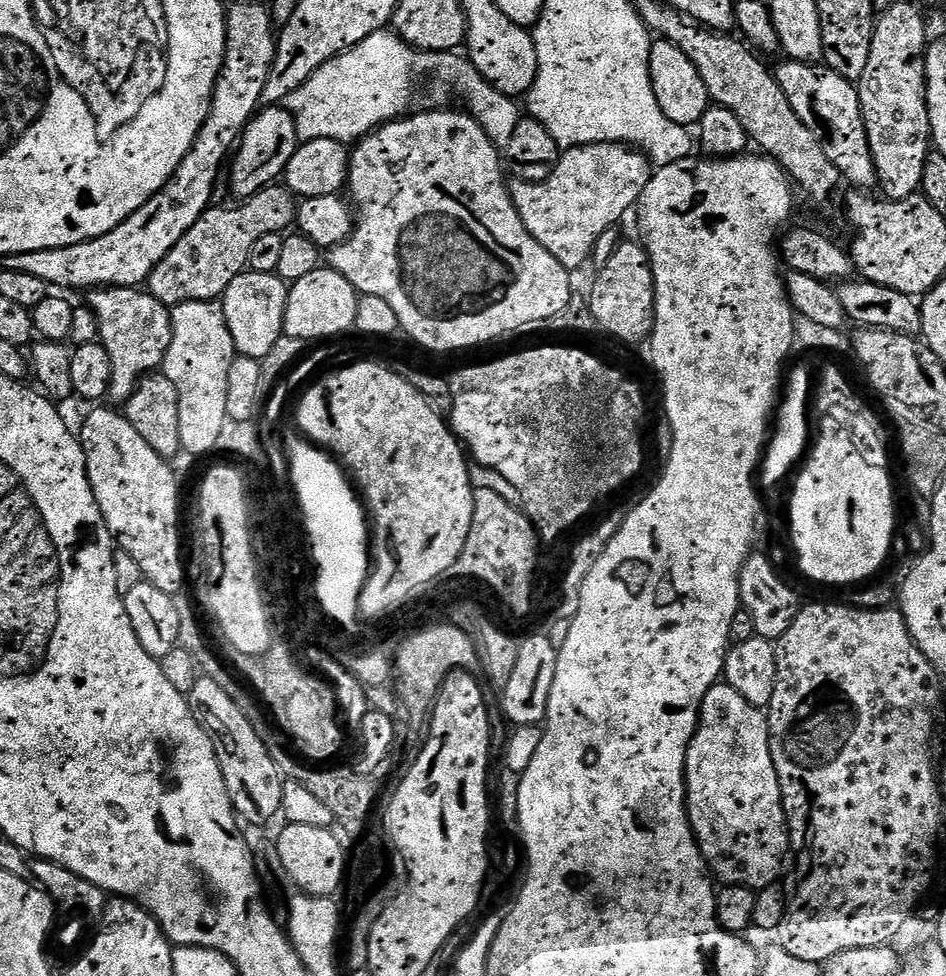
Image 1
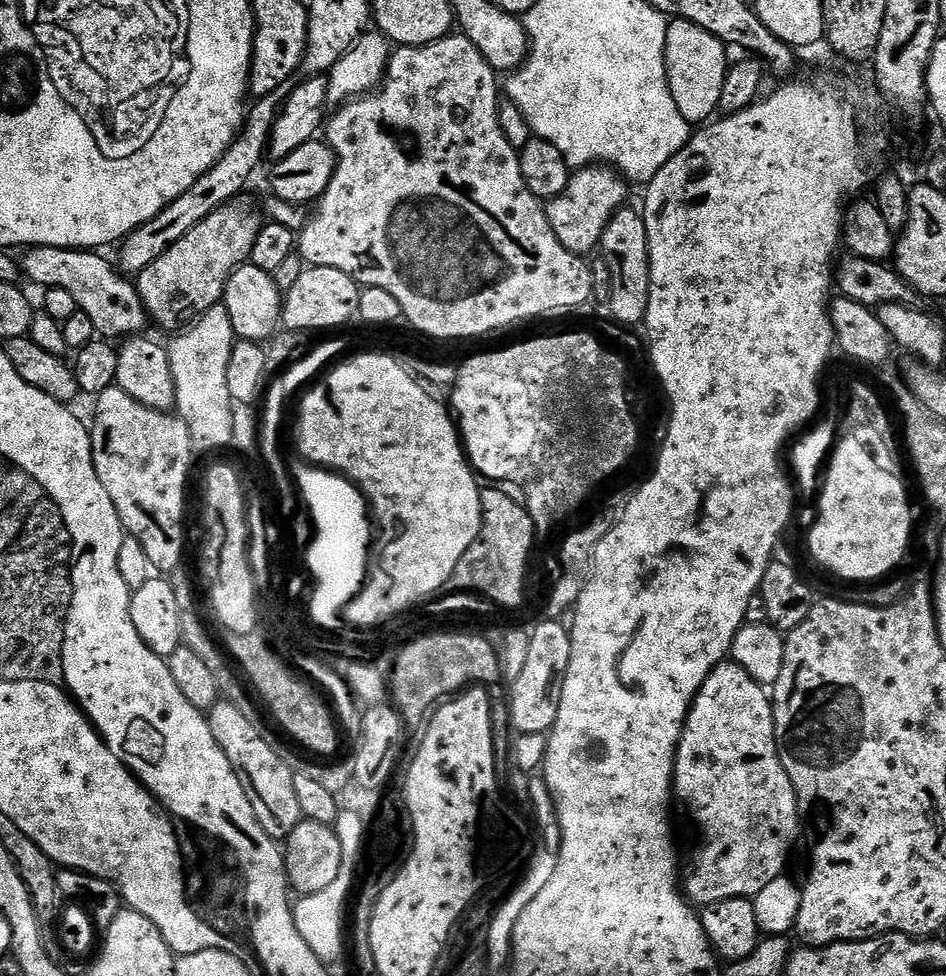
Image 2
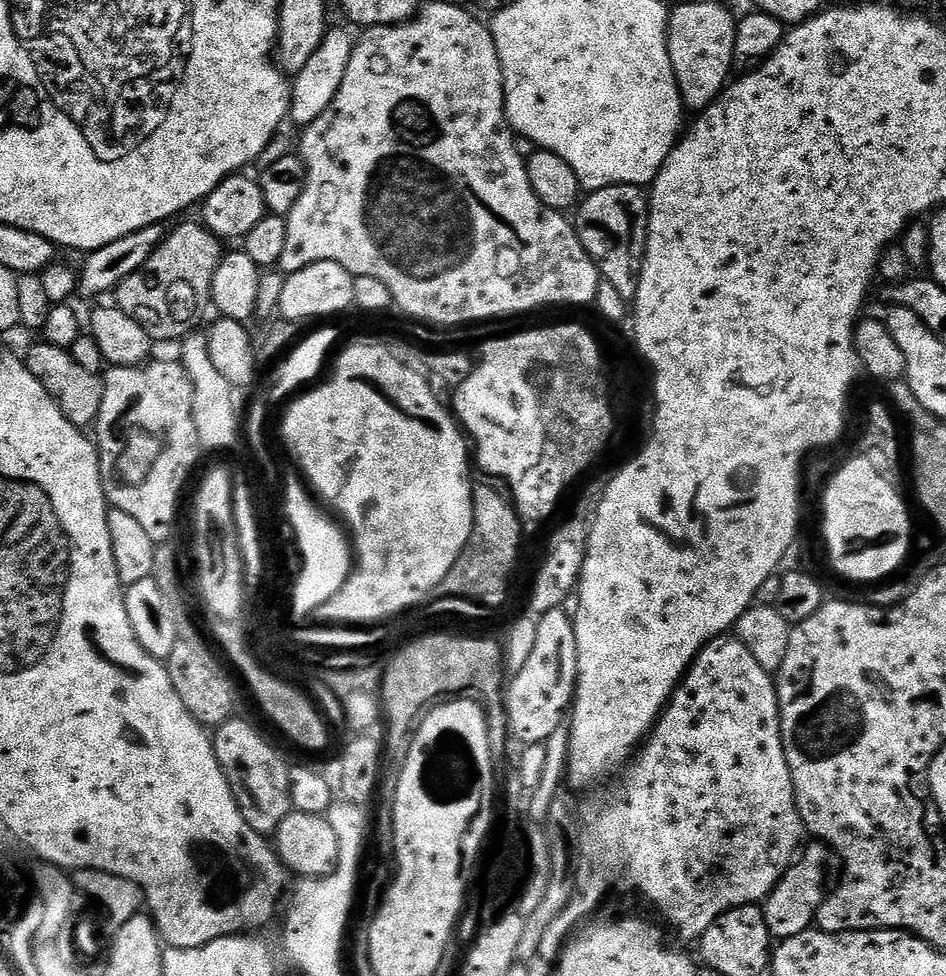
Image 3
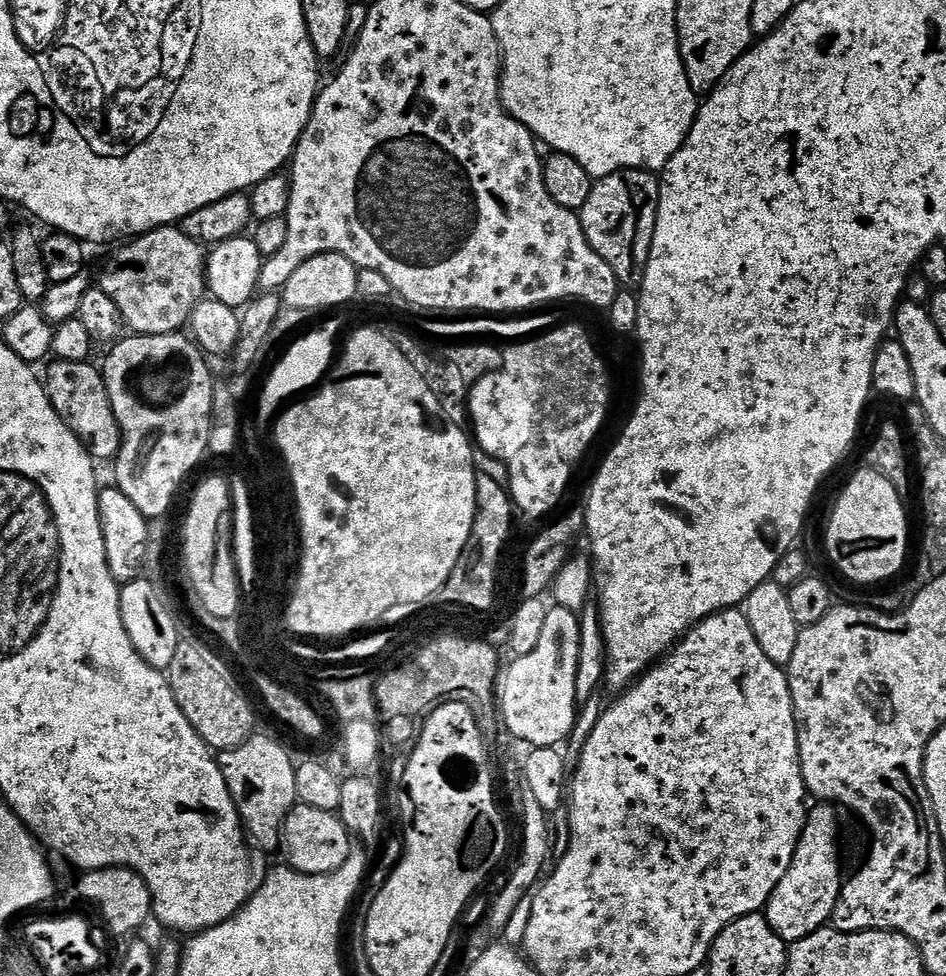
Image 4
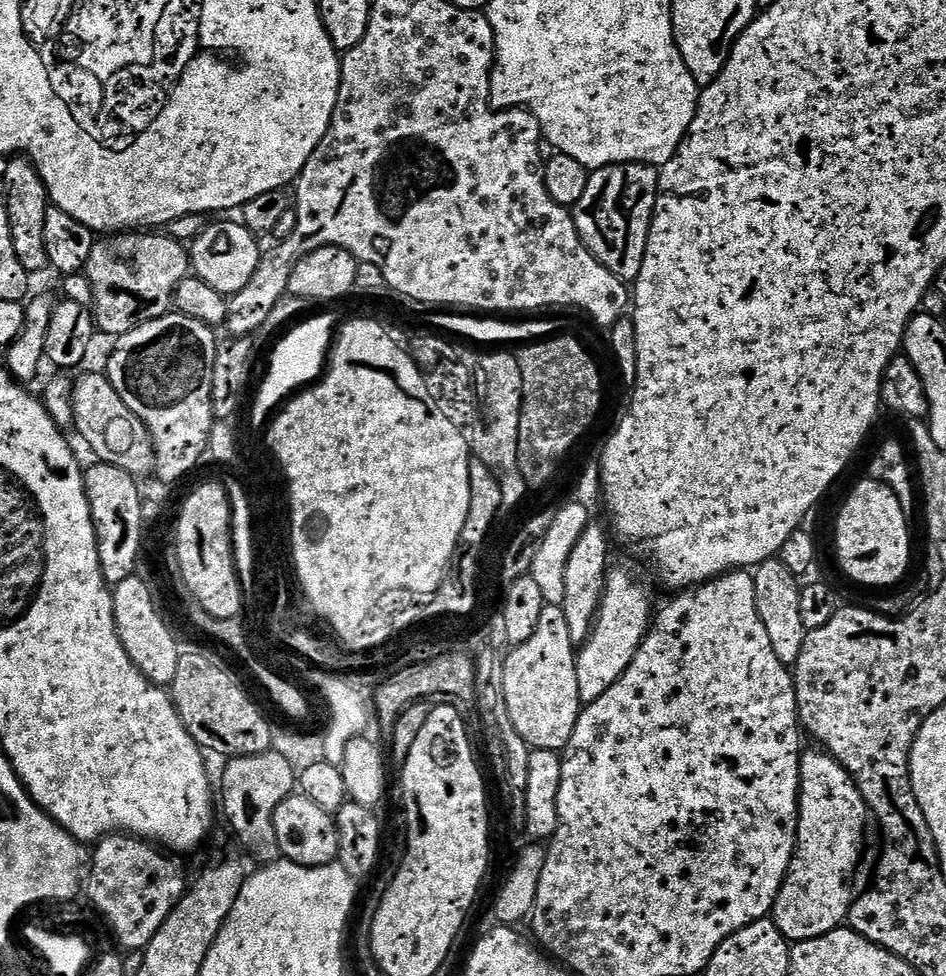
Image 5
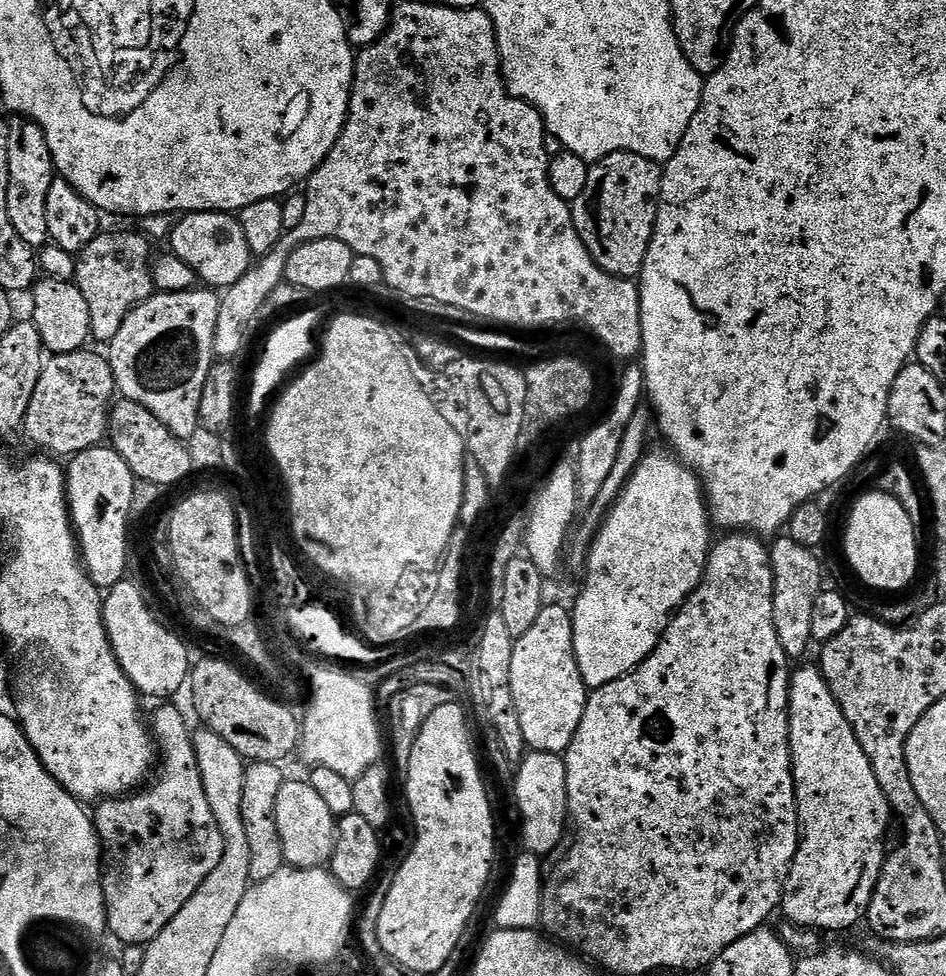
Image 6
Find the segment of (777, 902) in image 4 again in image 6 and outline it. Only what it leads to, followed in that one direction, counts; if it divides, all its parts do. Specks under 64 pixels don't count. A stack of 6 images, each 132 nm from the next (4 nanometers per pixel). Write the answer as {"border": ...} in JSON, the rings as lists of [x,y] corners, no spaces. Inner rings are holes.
{"border":[[[819,667],[800,668],[791,673],[788,686],[788,747],[792,750],[792,780],[796,783],[796,815],[800,818],[800,848],[792,859],[788,881],[784,884],[782,913],[789,925],[801,930],[821,928],[840,932],[851,924],[861,923],[872,892],[880,881],[886,851],[884,839],[888,823],[894,820],[889,804],[866,750],[858,742],[835,694],[825,682]]]}

